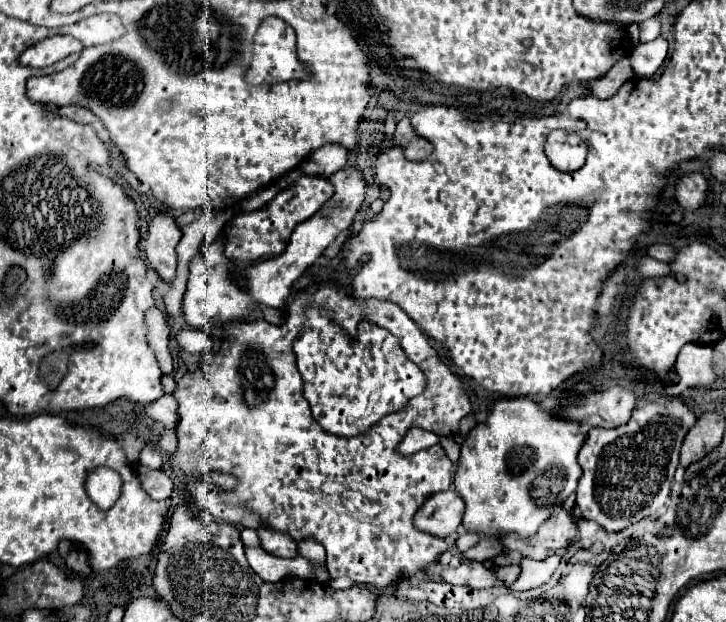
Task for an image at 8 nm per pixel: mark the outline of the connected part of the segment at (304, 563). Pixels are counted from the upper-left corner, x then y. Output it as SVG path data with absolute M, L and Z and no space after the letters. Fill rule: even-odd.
M245 546L245 556L247 556L247 562L253 568L253 572L267 582L279 582L287 576L295 576L295 578L303 578L303 580L315 578L315 566L303 556L275 558L271 554L267 554L261 546L257 546L257 548Z

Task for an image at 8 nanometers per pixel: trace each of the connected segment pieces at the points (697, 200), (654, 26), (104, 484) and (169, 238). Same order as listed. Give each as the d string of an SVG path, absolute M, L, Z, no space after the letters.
M693 172L689 176L679 178L677 182L677 202L685 208L685 210L699 210L705 204L705 196L709 192L707 180L703 174Z
M649 18L645 22L639 24L639 30L641 30L641 42L649 42L649 40L655 40L659 34L661 34L661 24L659 24L659 18Z
M97 468L87 478L87 494L99 510L109 510L121 494L121 476L111 468Z
M157 212L149 224L145 252L151 268L155 268L165 282L173 282L175 278L175 270L177 270L175 246L179 238L181 238L181 230L177 228L175 218L169 212Z

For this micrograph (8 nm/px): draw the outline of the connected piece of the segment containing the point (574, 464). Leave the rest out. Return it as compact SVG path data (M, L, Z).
M501 398L501 400L497 400L497 402L493 404L487 420L485 420L483 424L477 424L477 426L469 432L465 444L461 446L461 456L459 456L459 464L457 464L457 472L455 472L455 480L453 480L453 482L455 482L457 492L459 492L459 494L463 496L463 500L465 500L465 522L463 522L465 530L479 532L479 534L487 534L487 536L497 536L497 538L501 538L501 536L505 536L505 534L511 534L511 532L515 532L515 534L519 534L519 536L531 536L531 534L535 534L537 528L551 516L551 512L553 512L553 508L555 508L555 500L559 500L561 496L563 496L563 500L565 500L571 492L575 492L577 482L579 482L579 478L581 478L581 466L579 466L579 462L577 462L577 452L579 452L579 448L583 446L583 442L585 442L585 434L579 430L579 422L561 418L561 416L557 416L557 414L551 414L549 410L541 410L539 404L537 404L533 398Z

